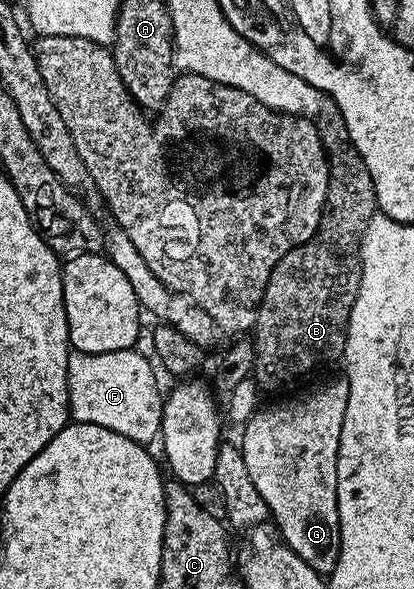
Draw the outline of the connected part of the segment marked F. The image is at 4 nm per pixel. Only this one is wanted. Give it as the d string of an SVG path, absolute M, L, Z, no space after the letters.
M130 349L128 351L116 351L115 353L83 353L82 351L73 351L69 356L69 364L67 365L67 377L69 378L69 413L76 422L94 423L95 425L103 425L103 429L111 429L115 433L123 433L123 437L131 437L131 441L142 445L152 444L152 439L163 431L163 391L157 388L157 375L153 372L154 364L144 359L140 355L140 350Z

